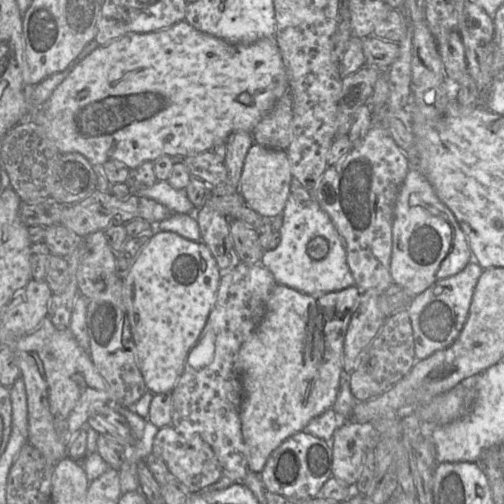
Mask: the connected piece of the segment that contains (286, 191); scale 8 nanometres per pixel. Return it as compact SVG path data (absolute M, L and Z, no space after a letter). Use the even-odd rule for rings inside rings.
M254 143L245 158L239 182L239 191L251 209L263 217L282 214L290 195L292 173L286 151L271 149Z

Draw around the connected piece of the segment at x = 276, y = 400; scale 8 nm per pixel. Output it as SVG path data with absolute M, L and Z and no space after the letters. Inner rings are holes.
M281 284L273 288L264 317L239 350L239 373L243 387L240 420L251 472L260 474L274 450L289 437L302 432L313 418L333 407L344 370L344 341L361 292L353 285L312 297Z

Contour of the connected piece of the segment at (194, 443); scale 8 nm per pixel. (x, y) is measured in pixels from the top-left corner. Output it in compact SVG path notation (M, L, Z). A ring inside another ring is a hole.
M171 425L159 429L153 440L151 453L164 461L171 475L190 493L214 485L223 476L222 466L209 444L199 436L182 436Z

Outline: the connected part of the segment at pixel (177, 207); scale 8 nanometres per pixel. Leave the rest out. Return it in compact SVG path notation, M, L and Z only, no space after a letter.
M157 180L153 186L133 191L132 194L155 200L173 213L194 213L194 206L188 199L186 191L172 187L167 180Z

